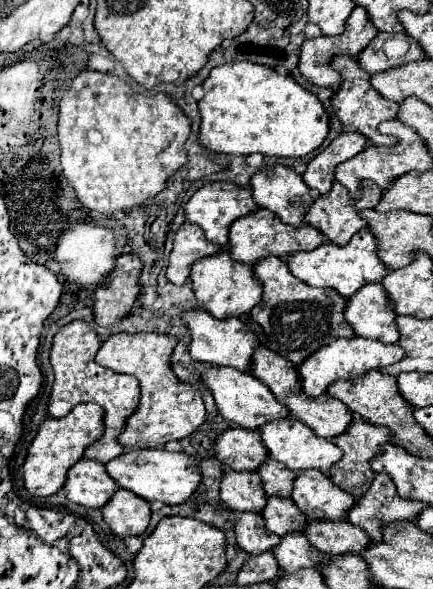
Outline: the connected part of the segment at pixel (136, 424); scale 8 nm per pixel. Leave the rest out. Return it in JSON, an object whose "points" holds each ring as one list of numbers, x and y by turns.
{"points":[[140,332,140,334,112,334,108,336,100,350,96,352,96,362,114,372,130,374,140,380,140,404,126,418,126,426,118,436,118,442,124,450,128,448,156,448,170,440,182,440,192,434,204,420,206,408,200,392,182,384,170,370,170,352,176,346,176,338,156,334,156,332]]}

